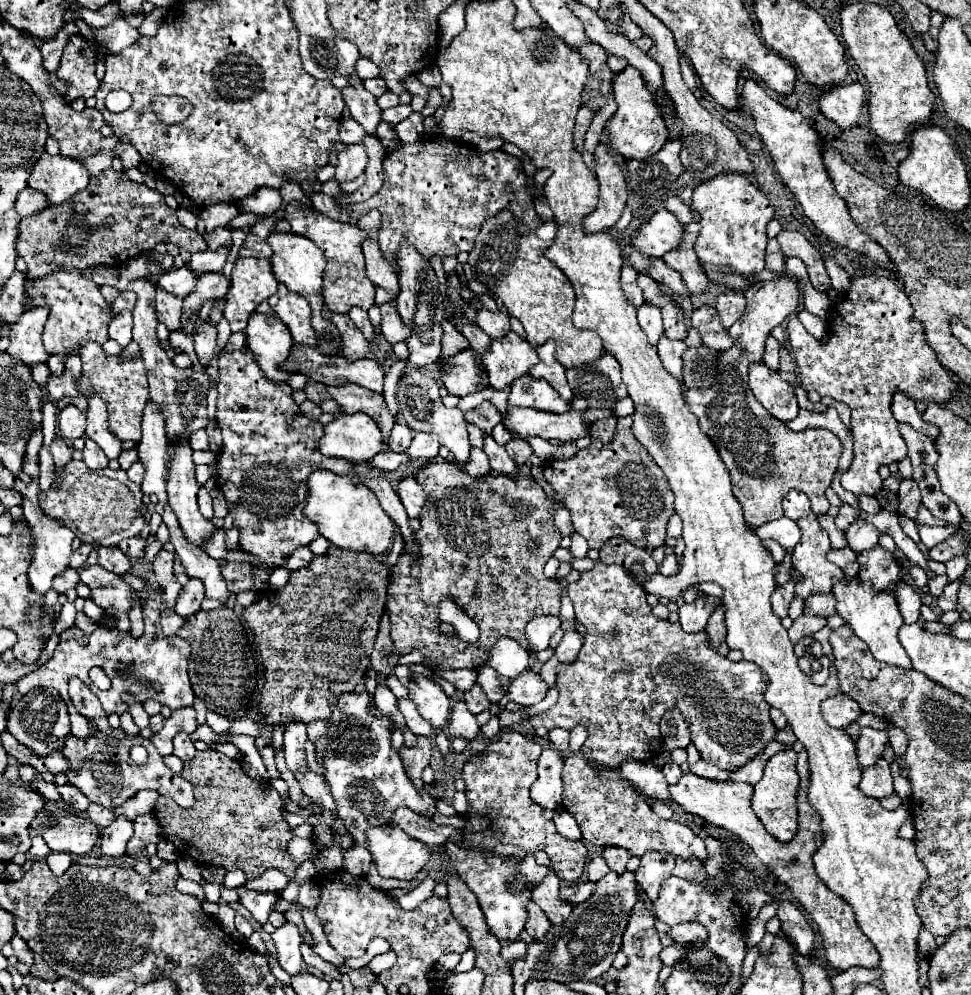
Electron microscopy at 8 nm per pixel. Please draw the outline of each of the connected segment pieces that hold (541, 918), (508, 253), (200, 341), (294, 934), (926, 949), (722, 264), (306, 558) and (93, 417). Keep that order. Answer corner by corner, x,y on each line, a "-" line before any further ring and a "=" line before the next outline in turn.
528,904
528,922
524,926
524,930
530,934
532,940
542,940
546,938
548,930
550,930
550,920
546,918
546,914
536,906
536,904
=
502,210
480,228
468,264
472,266
474,278
490,288
506,304
508,312
522,322
530,344
542,346
548,338
554,338
556,360
564,368
580,368
598,360
604,354
604,346
596,334
578,330
572,324
574,288
566,274
544,256
556,238
556,230
556,222
544,222
538,230
528,232
508,210
=
204,322
198,334
194,336
194,348
200,364
208,366
214,360
214,352
216,352
216,328
=
286,923
286,926
278,928
272,934
272,940
276,944
276,958
280,966
290,974
296,976
304,970
304,960
300,954
300,933
292,923
=
920,930
918,948
920,948
920,952
922,952
926,958
930,958
930,956
932,956
932,954
938,950
938,944
936,944
934,936
932,936
928,930
=
732,172
700,184
692,196
692,210
700,214
700,234
694,250
708,278
734,292
748,290
752,282
746,276
764,270
766,226
774,216
770,200
744,174
=
298,546
290,556
286,556
284,558
284,568
288,568
288,570
298,570
298,568
304,568
304,566
308,566
308,562
312,560
312,552
310,552
310,548
308,546
=
90,388
88,396
88,412
86,412
86,436
92,438
108,458
118,458
122,452
122,442
112,436
108,430
108,412
106,402

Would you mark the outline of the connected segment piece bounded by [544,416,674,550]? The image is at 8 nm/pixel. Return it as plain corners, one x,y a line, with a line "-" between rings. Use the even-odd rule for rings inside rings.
632,416
618,418
616,434
610,444
592,442
588,448
580,450
570,460
558,460
546,464
544,478
554,488
556,500
570,510
574,530
588,540
590,548
600,550
602,544
614,536
624,536
626,540
632,540
634,546
640,548
664,546
666,522
674,514
674,494
668,488
664,472
656,466
656,462
652,462
652,456
648,454
648,450
644,450
644,446
640,446
638,438
634,438

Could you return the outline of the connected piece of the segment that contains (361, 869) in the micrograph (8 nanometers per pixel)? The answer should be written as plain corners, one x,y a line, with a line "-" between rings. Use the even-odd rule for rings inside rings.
356,846
356,850
350,850
350,848
340,848
340,850
342,850
342,856
344,856
342,870
352,874
352,876
366,876
366,872
372,864
368,850
364,846

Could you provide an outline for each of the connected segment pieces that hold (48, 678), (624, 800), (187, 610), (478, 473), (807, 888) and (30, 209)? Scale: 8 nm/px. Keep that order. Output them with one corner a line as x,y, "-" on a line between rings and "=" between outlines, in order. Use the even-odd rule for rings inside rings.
154,596
154,598
146,598
142,612
144,612
144,622
146,622
146,632
140,638
132,638
128,632
120,632
118,628
96,628
93,633
89,635
88,644
82,643
82,636
84,632
76,626
64,630
60,634
60,642
54,650
54,656
42,664
40,668
36,668
34,672
22,676
16,686
20,694
26,694
28,688
32,686
56,686
56,690
60,692
62,700
68,704
68,712
70,712
70,722
72,722
72,734
78,738
84,738
84,718
78,718
76,708
72,706
72,702
68,700
68,678
78,676
86,686
94,686
88,678
88,670
92,666
100,666
106,676
112,680
112,688
108,692
96,690
94,686
94,694
100,698
106,714
112,712
126,712
126,706
120,702
120,694
124,690
132,692
140,702
144,702
146,698
154,698
164,706
170,706
172,710
190,706
194,700
194,692
188,680
188,658
190,658
190,646
188,642
180,640
178,636
166,638
162,634
160,628
160,608
162,608
162,598
-
148,684
160,684
160,690
156,692
152,686
=
580,752
568,754
562,768
564,791
562,807
570,812
580,830
582,838
604,848
604,846
622,846
628,848
634,856
644,856
646,852
670,852
682,858
706,858
706,848
702,838
698,838
686,824
674,820
662,820
650,808
634,786
620,778
616,770
596,770
=
190,578
188,584
180,590
174,610
182,618
188,618
188,616
200,612
200,602
202,600
204,600
204,584
198,578
=
472,448
472,458
470,458
468,466
464,466
464,472
476,480
484,478
490,472
490,462
488,462
488,456
484,454
482,448
=
688,772
688,774
682,774
676,784
670,784
668,792
672,800
680,804
686,812
700,816
714,826
726,828
732,834
736,834
740,840
744,840
756,852
762,864
766,864
768,870
792,890
794,898
802,904
806,914
816,922
820,938
822,938
822,946
824,946
824,956
832,968
848,970
852,966
862,966
862,968
880,966
878,950
868,940
868,936
858,928
852,906
844,902
838,894
830,892
828,886
824,886
824,882
818,878
814,870
812,856
814,856
814,850
818,850
820,846
822,834
820,834
820,818
816,818
816,812
812,810
808,798
804,800
804,816
800,816
798,834
794,836
794,840
778,842
774,836
770,836
762,828
760,818
750,808
750,798
754,792
750,784
732,782
732,780
718,782
718,780
708,780
708,778
=
32,188
20,190
20,194
16,198
16,212
20,216
34,214
36,210
42,210
44,206
48,206
48,200
44,200
44,194
40,194
40,192
32,190

